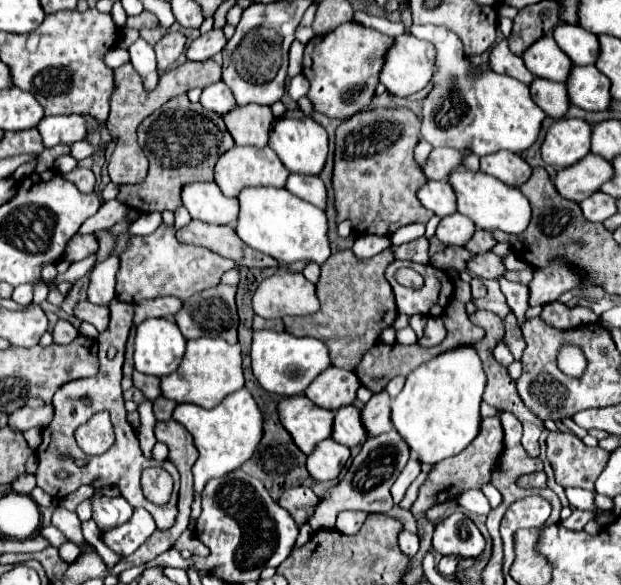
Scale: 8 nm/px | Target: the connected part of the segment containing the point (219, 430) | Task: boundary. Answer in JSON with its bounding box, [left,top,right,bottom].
[173,388,261,492]

